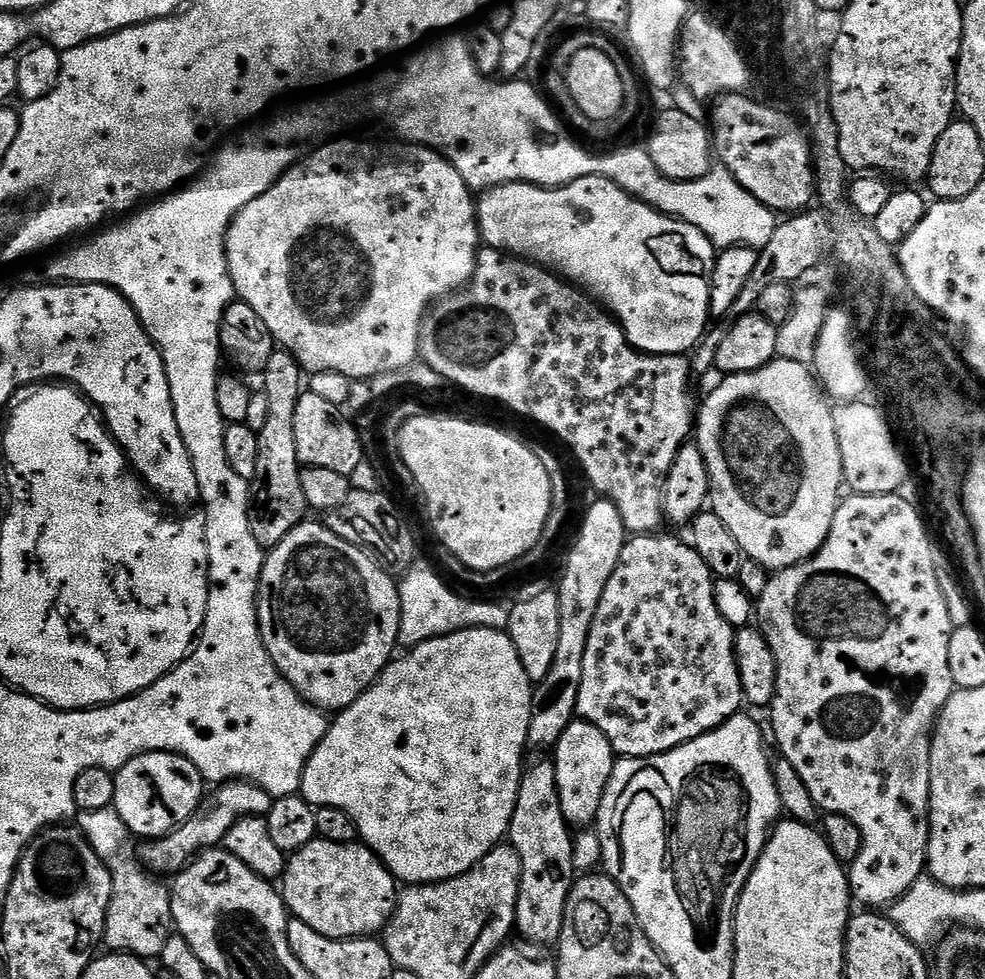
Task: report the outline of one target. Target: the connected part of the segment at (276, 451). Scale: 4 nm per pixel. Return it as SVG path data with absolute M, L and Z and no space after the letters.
M276 350L263 370L262 379L262 390L270 402L270 415L266 417L266 426L262 426L258 434L258 474L254 481L252 529L260 547L271 550L277 548L290 530L305 523L307 516L304 515L310 512L306 494L302 492L298 445L294 443L294 412L298 410L298 398L305 387L306 376L293 356Z

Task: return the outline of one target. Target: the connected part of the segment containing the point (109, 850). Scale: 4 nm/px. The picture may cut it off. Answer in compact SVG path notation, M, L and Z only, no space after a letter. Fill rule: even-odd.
M115 807L79 813L77 827L112 875L112 896L107 911L105 945L116 954L129 954L146 960L159 957L172 935L171 889L149 874L135 848L134 838Z

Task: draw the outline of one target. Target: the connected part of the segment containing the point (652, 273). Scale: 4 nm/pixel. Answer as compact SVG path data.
M583 176L558 188L499 184L481 196L476 218L483 243L509 256L531 260L595 298L615 317L632 347L649 356L682 356L705 339L718 249L702 230L644 204L608 176Z

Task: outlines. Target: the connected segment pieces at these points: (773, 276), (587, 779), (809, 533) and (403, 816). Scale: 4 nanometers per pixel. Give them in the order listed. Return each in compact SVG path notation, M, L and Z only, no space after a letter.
M802 212L793 215L785 222L777 223L774 234L766 248L759 249L754 274L751 283L757 289L765 288L771 284L793 282L799 276L804 276L819 260L829 257L831 253L831 234L829 219L825 213Z
M577 718L570 726L566 726L562 738L557 742L554 759L558 774L558 798L562 798L562 814L569 825L577 829L584 830L595 825L596 815L602 806L602 794L606 794L612 768L617 762L606 734L602 734L598 726Z
M777 358L757 372L734 372L725 375L723 379L724 381L705 398L704 404L702 400L694 425L694 443L700 448L708 471L711 511L716 512L718 518L722 518L722 522L726 522L726 530L730 530L730 534L738 538L738 546L742 546L747 559L757 560L763 568L769 570L792 568L796 564L801 564L803 560L809 560L823 546L824 539L828 537L828 531L834 522L836 508L842 499L840 488L845 487L842 450L838 446L838 434L834 430L833 405L822 391L813 369L807 364Z
M463 628L460 632L451 632L422 642L403 654L405 656L401 660L400 657L393 659L376 679L376 683L329 723L328 732L308 759L302 795L316 808L346 810L346 814L350 814L358 826L360 840L379 856L380 861L388 867L388 871L397 881L408 886L437 884L440 880L449 880L466 874L508 835L508 827L514 818L514 806L520 793L520 779L524 777L526 767L524 752L526 753L528 748L534 685L526 674L514 642L507 631L499 628Z

